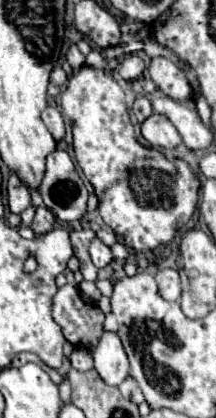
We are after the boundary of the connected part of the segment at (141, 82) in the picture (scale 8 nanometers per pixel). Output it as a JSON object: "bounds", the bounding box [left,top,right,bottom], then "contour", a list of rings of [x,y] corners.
{"bounds":[132,77,156,95],"contour":[[[140,77],[140,79],[132,81],[132,91],[134,91],[136,95],[150,95],[154,89],[156,89],[156,87],[154,87],[154,83],[152,83],[150,79]]]}

